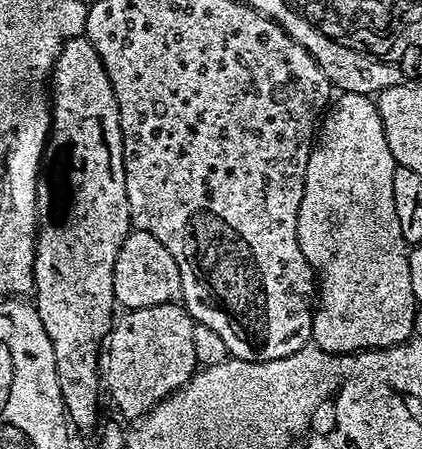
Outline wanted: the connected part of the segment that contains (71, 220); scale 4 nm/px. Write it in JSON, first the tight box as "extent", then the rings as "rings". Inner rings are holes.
{"extent":[32,36,132,428],"rings":[[[71,36],[60,45],[60,53],[56,55],[56,65],[52,68],[50,77],[50,108],[52,123],[50,125],[50,144],[56,147],[60,155],[60,165],[56,168],[56,209],[48,221],[39,225],[36,233],[36,257],[32,267],[32,283],[34,285],[34,303],[38,310],[38,318],[42,318],[42,326],[46,326],[46,334],[50,334],[50,342],[54,346],[54,362],[58,370],[58,386],[62,390],[64,411],[71,423],[80,428],[88,428],[96,422],[98,408],[98,394],[102,392],[102,345],[111,333],[114,323],[112,308],[117,307],[114,294],[114,262],[118,258],[118,250],[122,250],[122,242],[126,242],[132,228],[130,206],[126,198],[126,174],[124,173],[124,139],[120,129],[120,115],[118,102],[114,98],[114,89],[110,78],[106,74],[106,66],[102,66],[102,58],[98,58],[98,50],[89,42],[88,37]]]}

